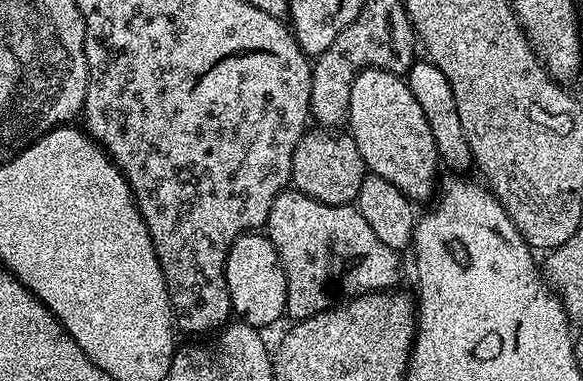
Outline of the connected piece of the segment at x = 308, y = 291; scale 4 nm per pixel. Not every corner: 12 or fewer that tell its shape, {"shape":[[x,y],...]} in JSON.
{"shape":[[285,188],[266,233],[287,317],[391,290],[400,258],[355,205]]}

